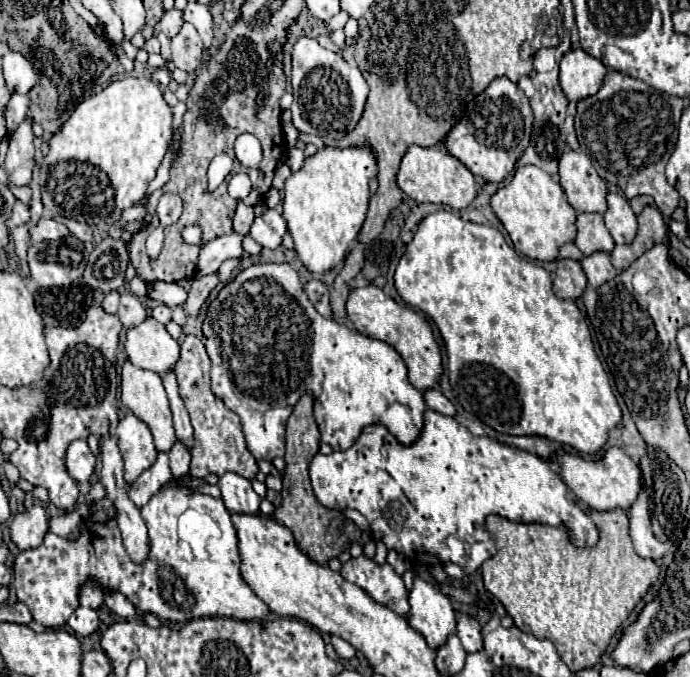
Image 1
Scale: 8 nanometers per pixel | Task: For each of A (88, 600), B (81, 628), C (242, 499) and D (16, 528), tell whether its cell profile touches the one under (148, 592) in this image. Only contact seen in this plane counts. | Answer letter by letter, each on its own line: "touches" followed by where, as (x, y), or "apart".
A: touches (85, 584)
B: touches (72, 613)
C: touches (224, 505)
D: touches (38, 545)

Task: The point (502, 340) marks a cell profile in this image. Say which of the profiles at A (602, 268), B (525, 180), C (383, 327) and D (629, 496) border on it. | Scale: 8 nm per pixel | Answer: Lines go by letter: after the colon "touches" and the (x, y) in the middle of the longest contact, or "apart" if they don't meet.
A: apart
B: touches (522, 255)
C: touches (416, 309)
D: touches (576, 452)

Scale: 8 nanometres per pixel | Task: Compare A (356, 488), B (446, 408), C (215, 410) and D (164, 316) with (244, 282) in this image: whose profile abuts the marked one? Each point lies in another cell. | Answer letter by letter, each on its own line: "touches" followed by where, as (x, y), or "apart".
A: touches (389, 431)
B: touches (424, 400)
C: touches (224, 403)
D: apart

